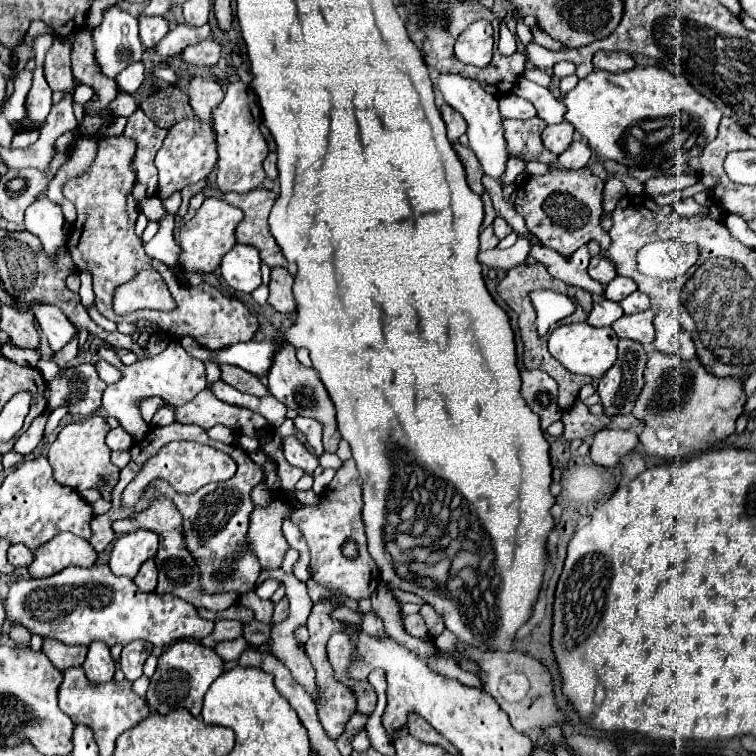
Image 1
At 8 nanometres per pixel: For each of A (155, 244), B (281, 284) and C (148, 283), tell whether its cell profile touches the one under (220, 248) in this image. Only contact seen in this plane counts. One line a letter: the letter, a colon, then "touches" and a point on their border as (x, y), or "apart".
A: touches (178, 254)
B: apart
C: apart

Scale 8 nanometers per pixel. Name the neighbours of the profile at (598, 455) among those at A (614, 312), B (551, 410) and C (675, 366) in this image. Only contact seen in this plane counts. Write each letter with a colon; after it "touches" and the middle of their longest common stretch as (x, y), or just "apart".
A: apart
B: apart
C: touches (638, 439)

